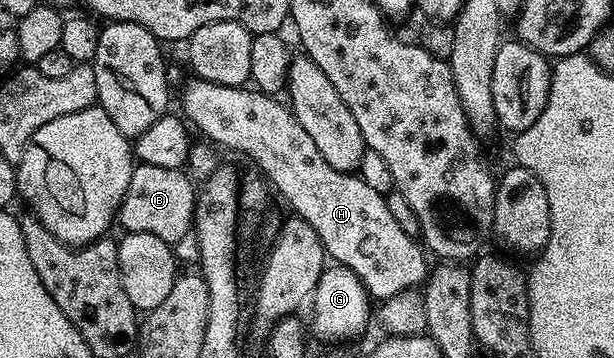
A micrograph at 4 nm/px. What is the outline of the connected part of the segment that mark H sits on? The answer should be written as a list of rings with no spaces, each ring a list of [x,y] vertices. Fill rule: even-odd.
[[[194,76],[191,77],[191,82],[187,84],[186,87],[182,90],[182,110],[181,113],[189,120],[189,123],[193,124],[208,138],[211,138],[214,142],[219,142],[222,146],[227,146],[230,150],[244,150],[248,154],[254,156],[255,162],[258,164],[257,169],[262,171],[265,174],[265,177],[268,179],[269,185],[270,182],[283,194],[284,197],[290,201],[291,206],[294,208],[293,213],[304,219],[308,224],[312,224],[312,228],[316,232],[316,236],[320,236],[322,241],[322,246],[325,248],[327,255],[339,265],[347,266],[352,270],[359,278],[362,279],[363,284],[366,286],[367,293],[373,299],[383,300],[388,297],[392,297],[400,291],[415,289],[419,287],[428,276],[428,265],[426,266],[426,257],[425,251],[420,250],[418,243],[413,237],[410,237],[404,232],[404,228],[400,226],[400,223],[397,222],[391,214],[390,209],[388,209],[388,204],[386,202],[386,197],[383,194],[376,192],[366,181],[364,181],[359,175],[342,172],[332,168],[328,164],[327,160],[324,160],[324,156],[320,154],[320,149],[316,148],[316,143],[308,133],[301,127],[297,116],[294,113],[291,113],[291,107],[287,105],[285,101],[277,102],[279,99],[273,94],[263,94],[257,88],[243,88],[241,86],[225,86],[224,84],[212,84],[208,80]]]

